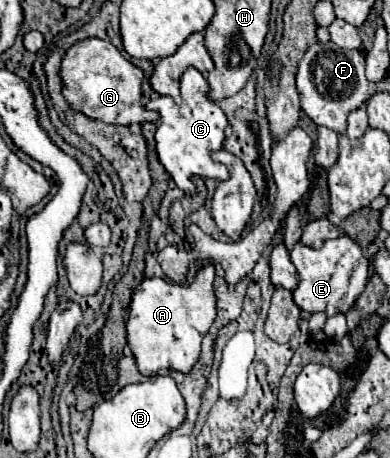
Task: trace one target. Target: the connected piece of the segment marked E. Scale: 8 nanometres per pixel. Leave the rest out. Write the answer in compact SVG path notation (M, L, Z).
M338 236L336 240L326 240L322 248L310 248L298 242L290 252L290 260L298 272L298 288L292 292L294 302L306 312L326 312L328 316L336 312L346 312L354 300L366 288L368 260L362 248L348 236Z

